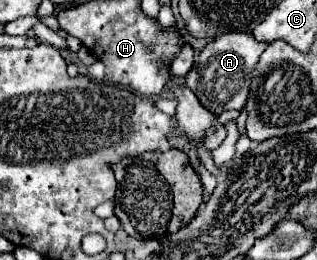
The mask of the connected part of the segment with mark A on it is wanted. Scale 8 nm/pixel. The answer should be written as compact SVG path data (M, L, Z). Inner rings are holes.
M225 33L211 39L199 53L197 63L187 73L187 87L197 95L199 103L207 107L215 119L225 109L243 109L251 87L251 71L255 69L267 43L257 43L249 33Z

